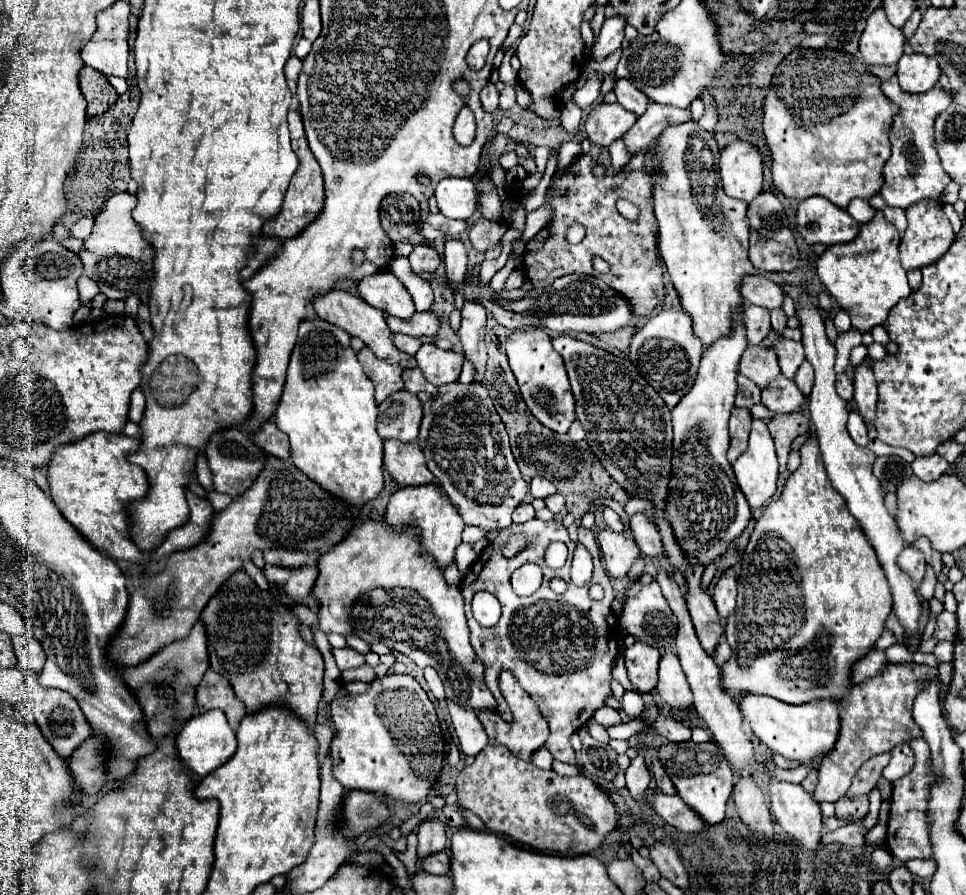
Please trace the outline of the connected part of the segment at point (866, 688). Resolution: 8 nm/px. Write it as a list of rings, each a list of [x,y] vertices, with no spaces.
[[[887,663],[883,673],[865,679],[859,685],[851,687],[851,693],[839,701],[839,739],[831,753],[827,753],[819,765],[819,785],[815,789],[815,799],[837,801],[841,799],[857,769],[879,753],[891,751],[895,745],[909,743],[915,737],[921,737],[919,727],[911,717],[911,705],[919,693],[919,677],[927,677],[927,673],[937,673],[937,667],[919,665],[919,663]]]

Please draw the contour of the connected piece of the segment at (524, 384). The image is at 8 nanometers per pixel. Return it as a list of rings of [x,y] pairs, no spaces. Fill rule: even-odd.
[[[523,329],[513,331],[505,343],[509,365],[517,377],[523,401],[539,423],[555,433],[567,433],[575,421],[575,401],[569,387],[567,373],[563,369],[563,359],[551,347],[551,337],[543,329]]]

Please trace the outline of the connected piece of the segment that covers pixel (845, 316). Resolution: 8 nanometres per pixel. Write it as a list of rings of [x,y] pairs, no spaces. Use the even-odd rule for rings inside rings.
[[[839,309],[839,311],[835,313],[835,317],[833,317],[833,323],[835,323],[835,327],[837,327],[837,333],[845,333],[845,331],[849,331],[849,327],[851,327],[849,313],[843,311],[843,309]]]

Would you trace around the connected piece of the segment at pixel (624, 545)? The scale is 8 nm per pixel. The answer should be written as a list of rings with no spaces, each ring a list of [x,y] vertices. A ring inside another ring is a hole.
[[[603,529],[597,533],[597,543],[603,553],[605,569],[611,577],[623,577],[633,561],[639,557],[639,547],[627,533]]]

